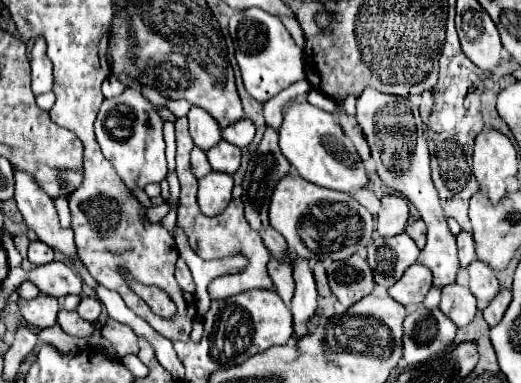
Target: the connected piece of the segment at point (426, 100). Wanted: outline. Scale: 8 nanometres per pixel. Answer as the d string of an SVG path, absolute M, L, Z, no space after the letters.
M423 91L423 95L421 95L421 105L419 105L419 111L421 111L421 117L423 117L423 123L425 123L425 125L427 125L427 121L429 121L431 107L433 107L433 91Z

